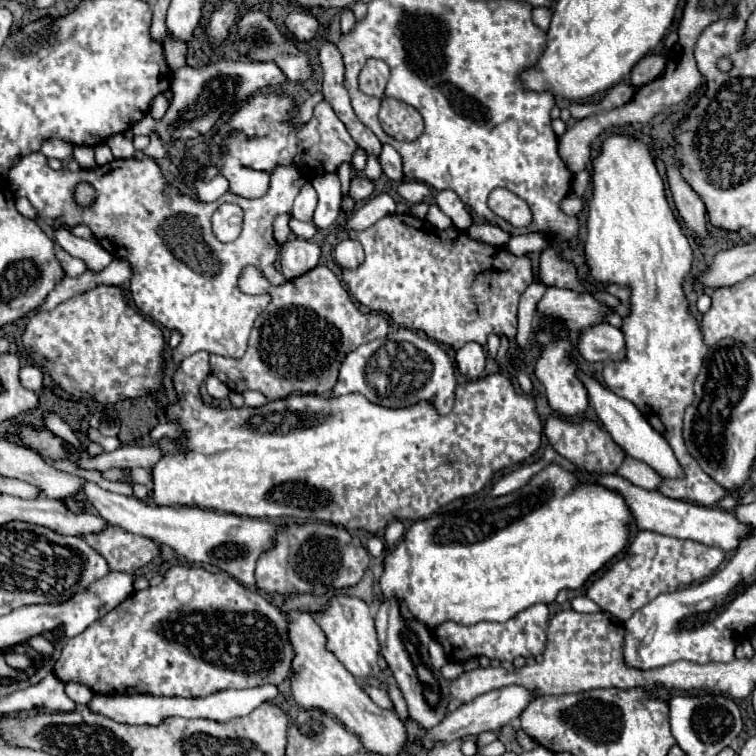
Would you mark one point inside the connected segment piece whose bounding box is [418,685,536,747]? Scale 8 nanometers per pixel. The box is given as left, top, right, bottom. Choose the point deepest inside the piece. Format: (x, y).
(490, 712)

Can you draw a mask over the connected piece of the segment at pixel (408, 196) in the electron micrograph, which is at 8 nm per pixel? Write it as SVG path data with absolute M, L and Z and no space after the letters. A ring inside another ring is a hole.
M402 181L398 185L398 195L416 205L416 203L432 203L432 191L426 183L420 183L420 181Z

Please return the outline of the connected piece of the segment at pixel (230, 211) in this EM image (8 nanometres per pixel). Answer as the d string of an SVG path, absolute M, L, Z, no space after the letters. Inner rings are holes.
M224 203L212 215L212 231L220 241L234 241L242 231L242 209L234 203Z

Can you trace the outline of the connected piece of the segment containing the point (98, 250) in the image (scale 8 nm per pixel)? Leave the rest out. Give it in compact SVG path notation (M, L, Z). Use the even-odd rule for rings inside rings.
M64 225L54 227L54 237L58 239L60 247L68 251L72 257L80 257L90 271L102 271L104 267L110 265L112 255L98 243L98 241L86 241L76 235Z

